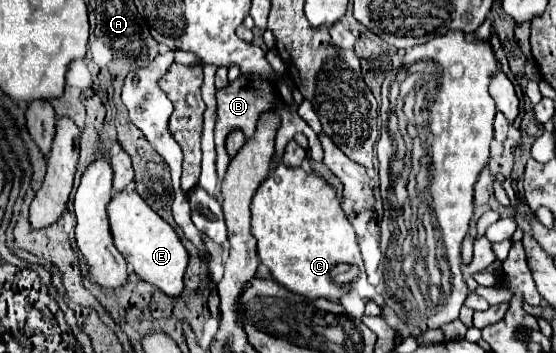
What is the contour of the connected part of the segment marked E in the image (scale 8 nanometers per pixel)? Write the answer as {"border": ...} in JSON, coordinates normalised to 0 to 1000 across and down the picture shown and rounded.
{"border":[[[243,538],[210,544],[192,584],[192,606],[207,703],[221,720],[239,771],[254,793],[293,822],[300,839],[326,833],[329,771],[336,754],[336,714],[315,652],[290,612],[282,612]]]}

